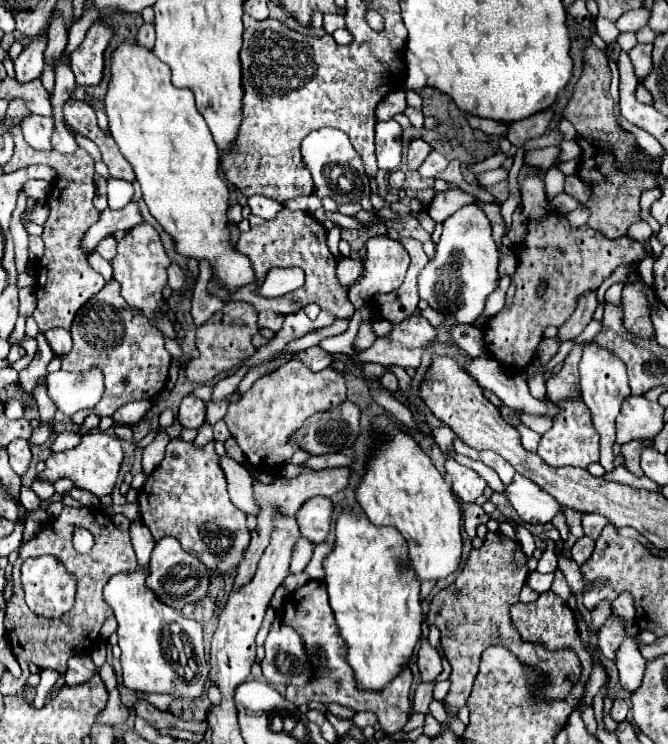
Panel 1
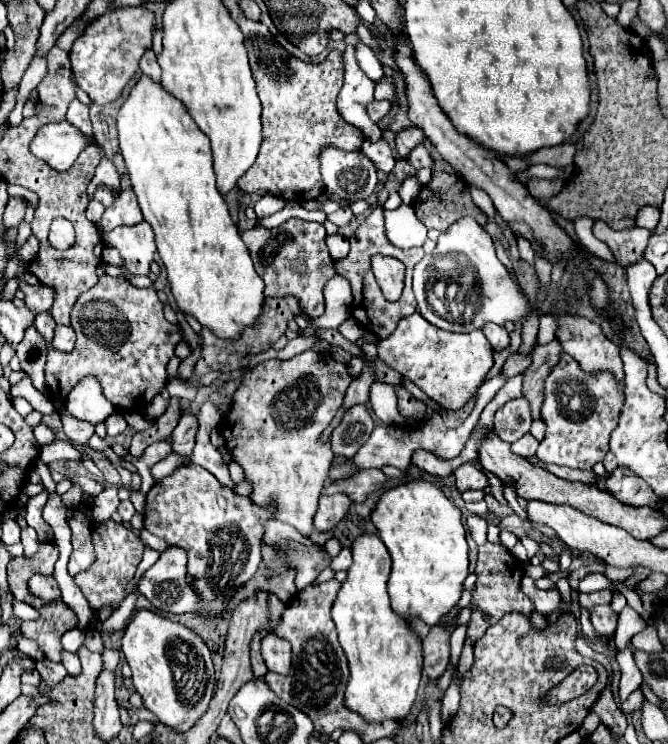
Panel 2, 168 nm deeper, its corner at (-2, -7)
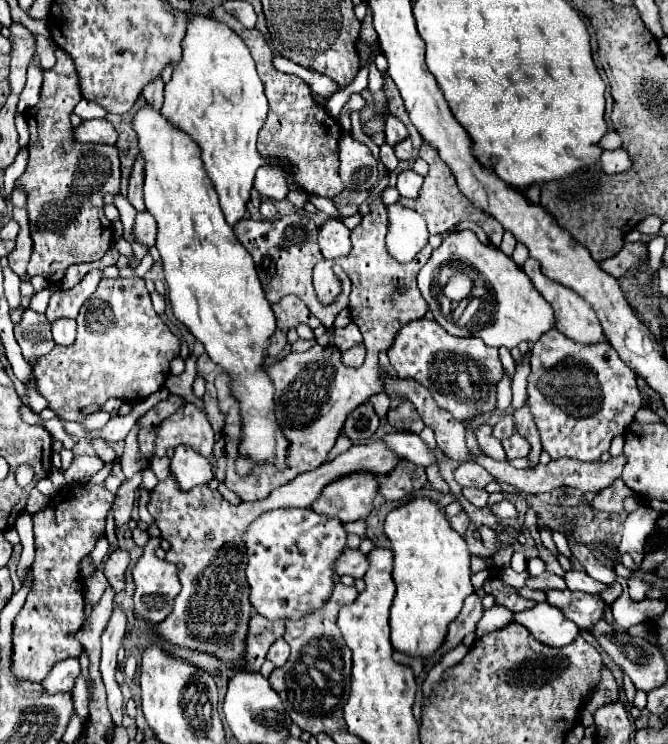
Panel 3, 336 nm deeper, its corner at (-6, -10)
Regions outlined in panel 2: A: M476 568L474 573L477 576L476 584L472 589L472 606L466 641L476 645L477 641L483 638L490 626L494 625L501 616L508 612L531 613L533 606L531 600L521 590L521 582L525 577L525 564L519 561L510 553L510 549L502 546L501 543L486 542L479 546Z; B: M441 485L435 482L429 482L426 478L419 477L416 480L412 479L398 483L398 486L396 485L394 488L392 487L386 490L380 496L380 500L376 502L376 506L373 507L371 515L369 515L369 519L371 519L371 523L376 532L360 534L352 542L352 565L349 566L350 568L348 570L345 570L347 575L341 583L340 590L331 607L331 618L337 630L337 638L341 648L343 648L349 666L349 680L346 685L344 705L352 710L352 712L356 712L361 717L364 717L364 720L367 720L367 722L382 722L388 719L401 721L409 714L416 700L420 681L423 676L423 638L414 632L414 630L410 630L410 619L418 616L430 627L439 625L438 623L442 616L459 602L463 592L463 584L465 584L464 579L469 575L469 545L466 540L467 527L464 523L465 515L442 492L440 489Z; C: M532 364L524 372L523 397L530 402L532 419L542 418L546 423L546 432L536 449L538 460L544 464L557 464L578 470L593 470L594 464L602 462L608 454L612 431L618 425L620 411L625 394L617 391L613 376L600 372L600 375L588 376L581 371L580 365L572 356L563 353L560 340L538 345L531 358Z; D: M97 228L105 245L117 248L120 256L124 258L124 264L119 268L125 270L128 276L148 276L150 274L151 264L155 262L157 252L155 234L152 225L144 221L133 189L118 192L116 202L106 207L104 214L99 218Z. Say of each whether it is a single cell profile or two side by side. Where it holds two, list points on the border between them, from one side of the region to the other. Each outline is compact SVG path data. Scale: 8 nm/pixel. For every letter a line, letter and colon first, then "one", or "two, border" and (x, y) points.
A: one
B: two, border (376, 532), (390, 557), (390, 572), (386, 583), (390, 605), (409, 620)
C: two, border (563, 353), (544, 381), (544, 396), (540, 409), (541, 416)
D: two, border (143, 221), (140, 220), (132, 225), (115, 227), (103, 237)

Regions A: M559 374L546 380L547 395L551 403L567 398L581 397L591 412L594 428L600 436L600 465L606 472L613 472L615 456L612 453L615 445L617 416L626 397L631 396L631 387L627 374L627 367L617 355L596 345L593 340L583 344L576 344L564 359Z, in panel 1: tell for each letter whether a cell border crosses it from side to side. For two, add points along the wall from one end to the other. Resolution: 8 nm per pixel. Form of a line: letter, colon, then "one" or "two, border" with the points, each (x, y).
A: two, border (584, 343), (577, 366), (580, 396)

